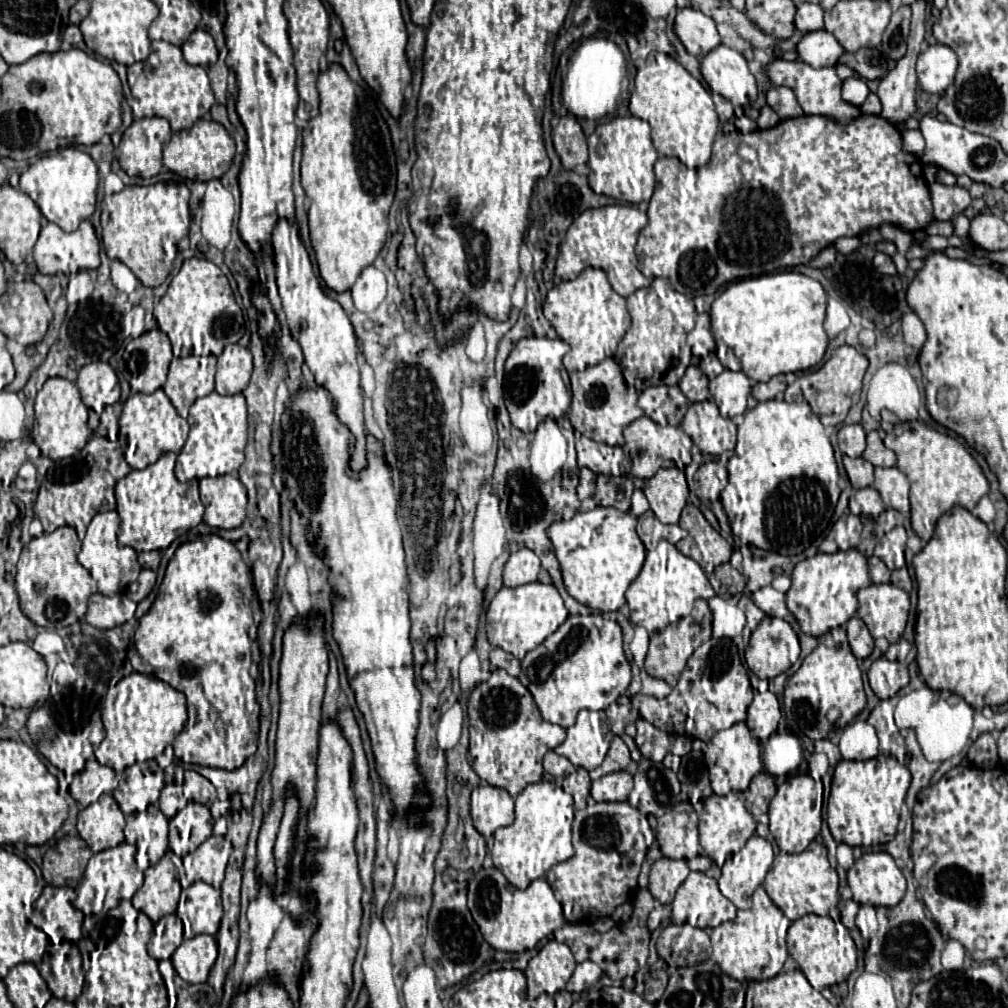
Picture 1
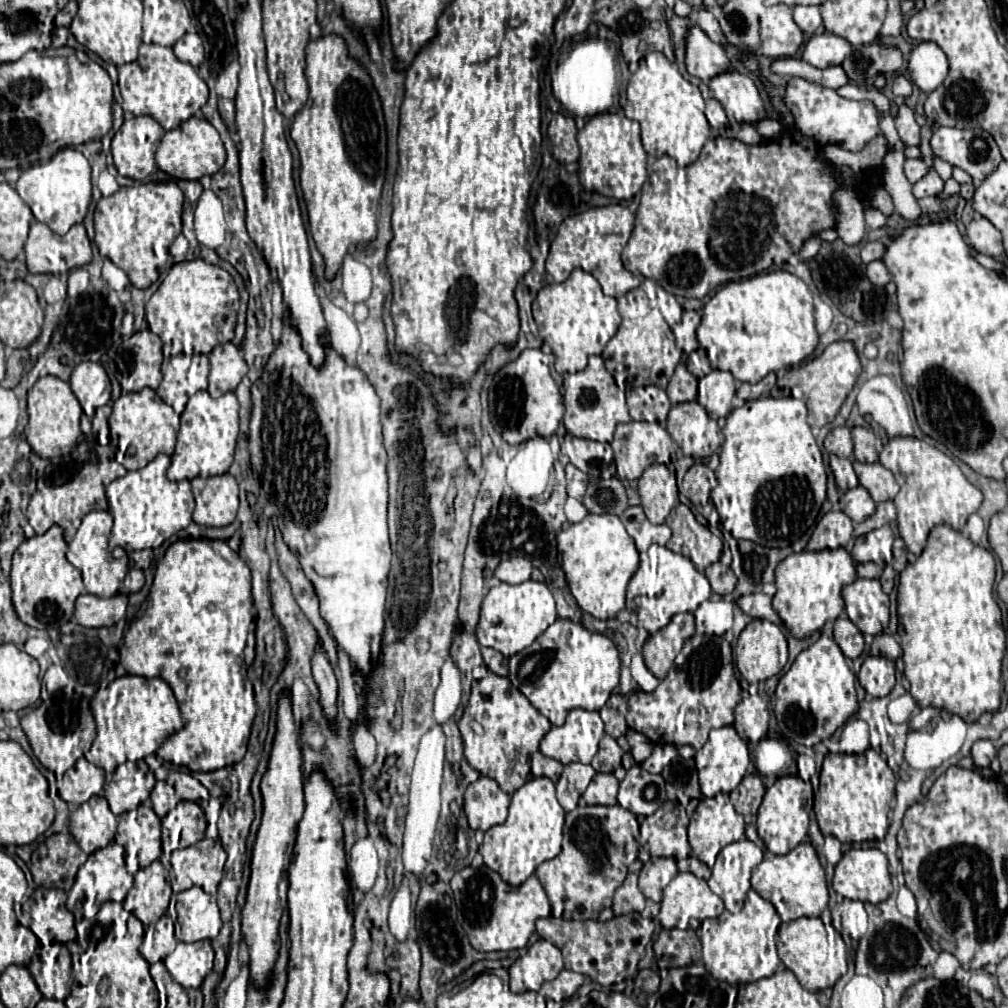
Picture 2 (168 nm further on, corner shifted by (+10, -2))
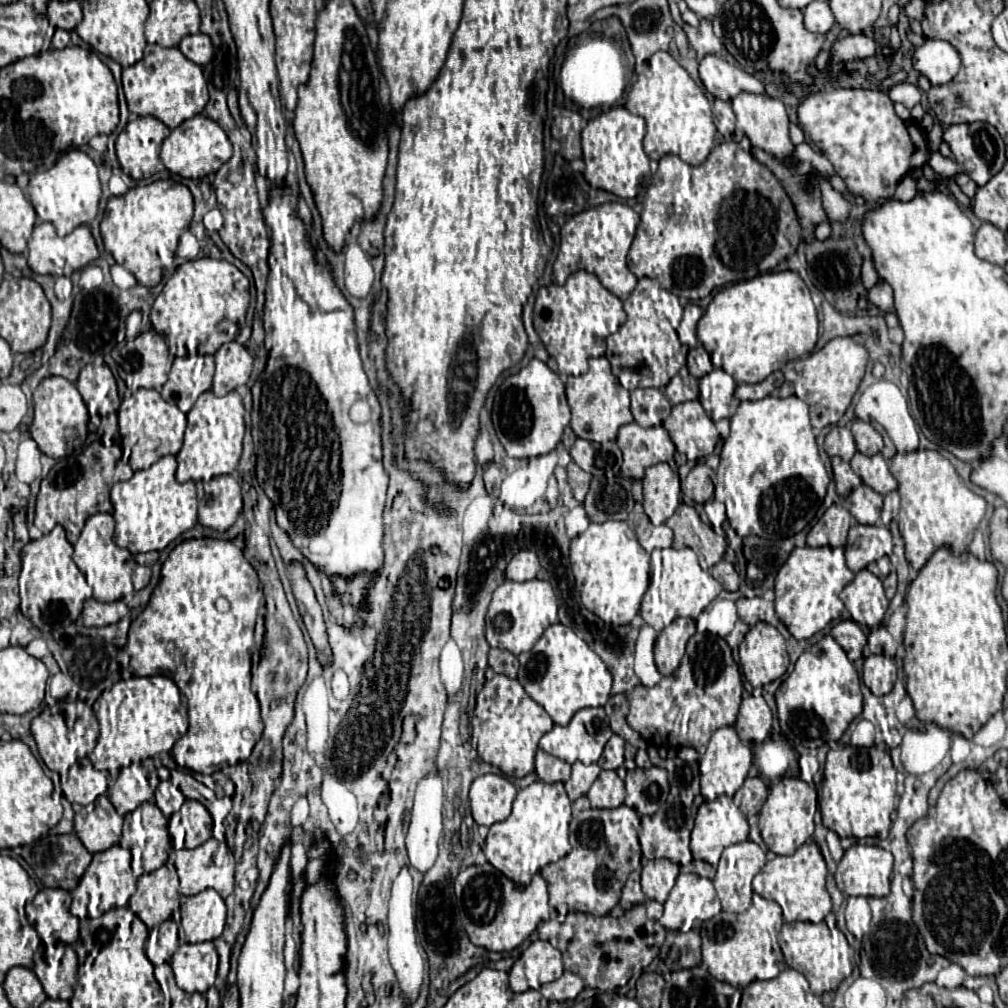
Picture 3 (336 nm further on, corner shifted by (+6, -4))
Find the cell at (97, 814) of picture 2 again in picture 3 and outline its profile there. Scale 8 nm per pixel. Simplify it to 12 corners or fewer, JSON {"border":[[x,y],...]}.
{"border":[[106,796],[74,816],[90,854],[122,836],[122,816]]}

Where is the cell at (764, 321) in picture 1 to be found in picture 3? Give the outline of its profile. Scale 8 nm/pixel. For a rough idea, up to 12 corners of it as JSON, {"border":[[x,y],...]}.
{"border":[[796,272],[718,290],[698,322],[714,368],[758,384],[818,342]]}

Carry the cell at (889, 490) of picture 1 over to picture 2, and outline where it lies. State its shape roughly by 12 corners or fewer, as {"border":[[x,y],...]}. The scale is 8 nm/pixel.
{"border":[[854,462],[860,484],[876,502],[900,490],[880,462]]}

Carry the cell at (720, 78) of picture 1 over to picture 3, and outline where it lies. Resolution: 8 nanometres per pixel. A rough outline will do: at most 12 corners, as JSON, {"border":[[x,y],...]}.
{"border":[[740,92],[732,100],[750,142],[790,162],[790,120],[780,100]]}

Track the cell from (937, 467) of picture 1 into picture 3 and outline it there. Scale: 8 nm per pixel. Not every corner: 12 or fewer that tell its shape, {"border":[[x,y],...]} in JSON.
{"border":[[936,450],[896,454],[900,534],[920,570],[964,552],[986,514]]}

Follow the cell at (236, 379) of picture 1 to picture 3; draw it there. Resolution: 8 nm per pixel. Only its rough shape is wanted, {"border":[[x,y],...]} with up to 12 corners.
{"border":[[238,342],[214,354],[212,392],[226,396],[248,382],[252,356]]}

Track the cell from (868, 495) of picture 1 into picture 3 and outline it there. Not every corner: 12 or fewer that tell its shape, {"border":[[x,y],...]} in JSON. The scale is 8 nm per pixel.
{"border":[[862,484],[846,498],[858,524],[878,524],[882,496]]}

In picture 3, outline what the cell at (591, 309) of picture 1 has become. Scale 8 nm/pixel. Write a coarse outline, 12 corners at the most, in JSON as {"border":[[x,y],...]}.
{"border":[[596,274],[536,294],[534,328],[560,376],[626,322]]}

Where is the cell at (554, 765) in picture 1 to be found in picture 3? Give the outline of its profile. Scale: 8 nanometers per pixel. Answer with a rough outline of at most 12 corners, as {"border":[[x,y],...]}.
{"border":[[536,752],[536,776],[544,782],[566,782],[570,764]]}

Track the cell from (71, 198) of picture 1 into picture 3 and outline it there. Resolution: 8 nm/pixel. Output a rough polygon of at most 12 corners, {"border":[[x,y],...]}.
{"border":[[67,150],[30,176],[26,196],[58,236],[90,224],[100,180],[92,158]]}

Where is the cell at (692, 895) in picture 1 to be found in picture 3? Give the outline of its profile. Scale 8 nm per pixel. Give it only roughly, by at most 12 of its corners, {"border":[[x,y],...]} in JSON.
{"border":[[680,874],[658,922],[686,933],[716,914],[712,882]]}

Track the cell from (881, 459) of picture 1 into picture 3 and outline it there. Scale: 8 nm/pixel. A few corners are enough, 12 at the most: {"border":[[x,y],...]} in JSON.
{"border":[[854,420],[852,434],[858,452],[878,454],[882,436],[870,422]]}

